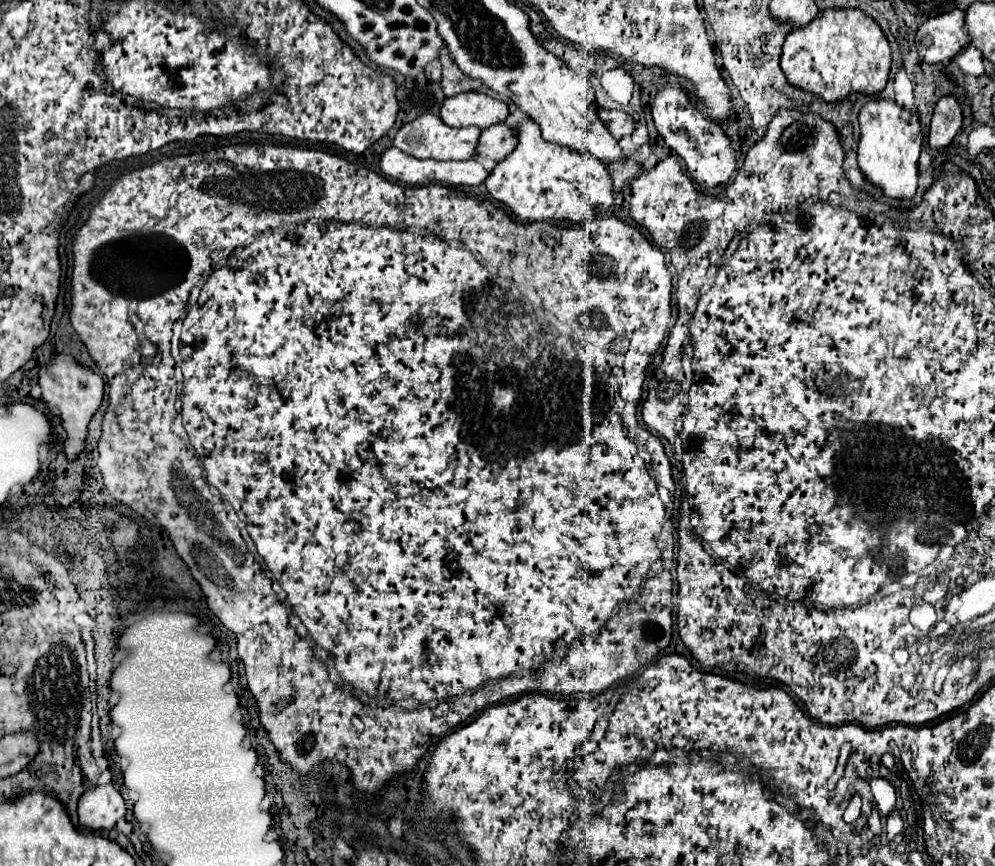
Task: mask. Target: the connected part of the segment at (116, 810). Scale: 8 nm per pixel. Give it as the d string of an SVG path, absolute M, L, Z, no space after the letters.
M114 783L96 785L84 791L78 801L78 821L92 831L112 829L124 813L124 799Z

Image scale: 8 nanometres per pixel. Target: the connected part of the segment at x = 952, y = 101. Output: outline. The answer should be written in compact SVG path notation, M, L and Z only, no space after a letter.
M944 95L934 107L932 123L930 123L930 147L944 149L952 143L956 133L962 127L962 107L956 95Z

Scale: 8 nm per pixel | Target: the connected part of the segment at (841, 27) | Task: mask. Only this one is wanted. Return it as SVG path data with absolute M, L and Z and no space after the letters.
M826 9L808 25L786 35L780 67L788 83L826 101L840 101L854 93L876 95L888 81L890 45L878 23L862 9Z

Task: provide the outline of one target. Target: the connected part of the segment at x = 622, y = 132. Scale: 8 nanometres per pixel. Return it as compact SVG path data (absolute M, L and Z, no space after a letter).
M600 109L598 115L600 115L600 119L604 119L604 123L608 125L610 133L616 139L622 139L626 135L632 135L634 129L636 129L634 117L628 115L628 113L624 113L624 111L606 111L606 109Z

